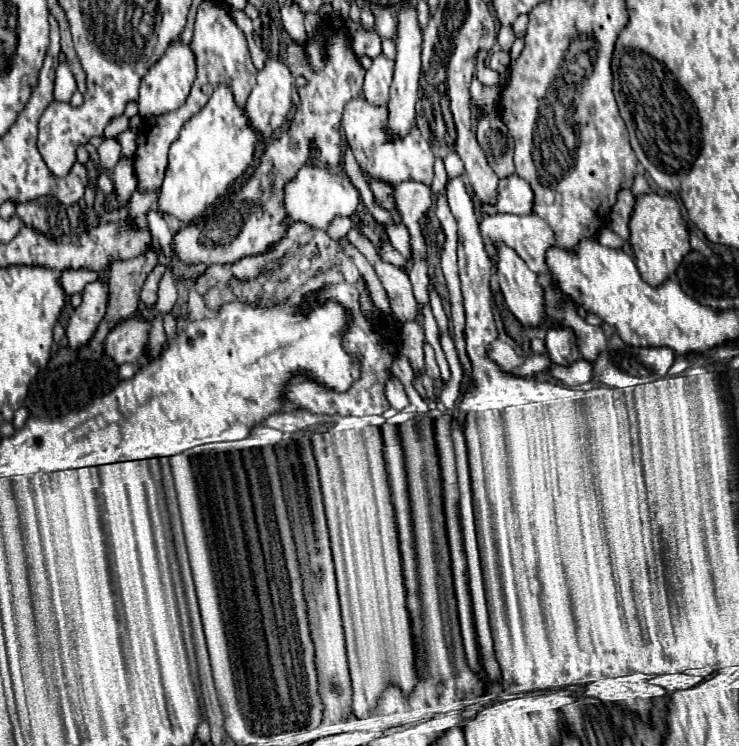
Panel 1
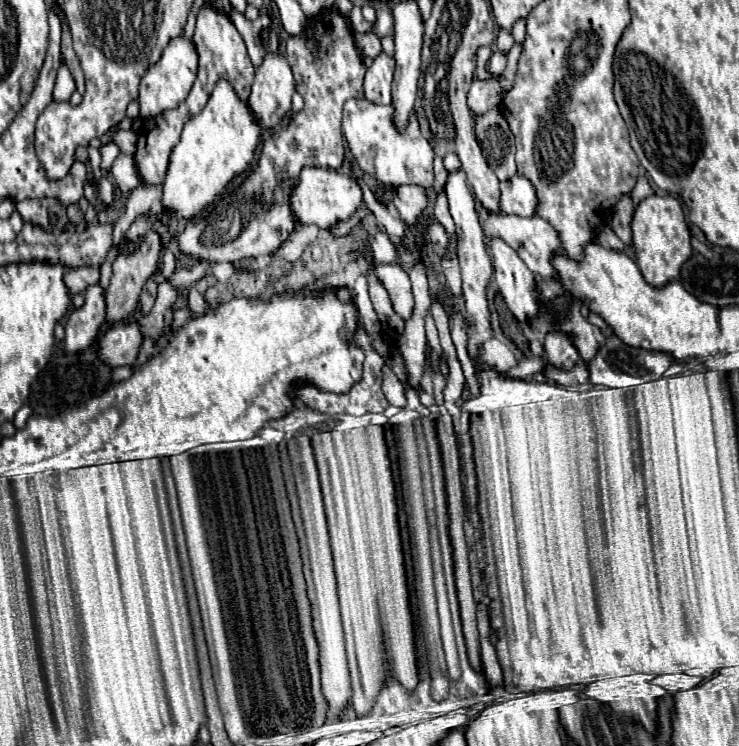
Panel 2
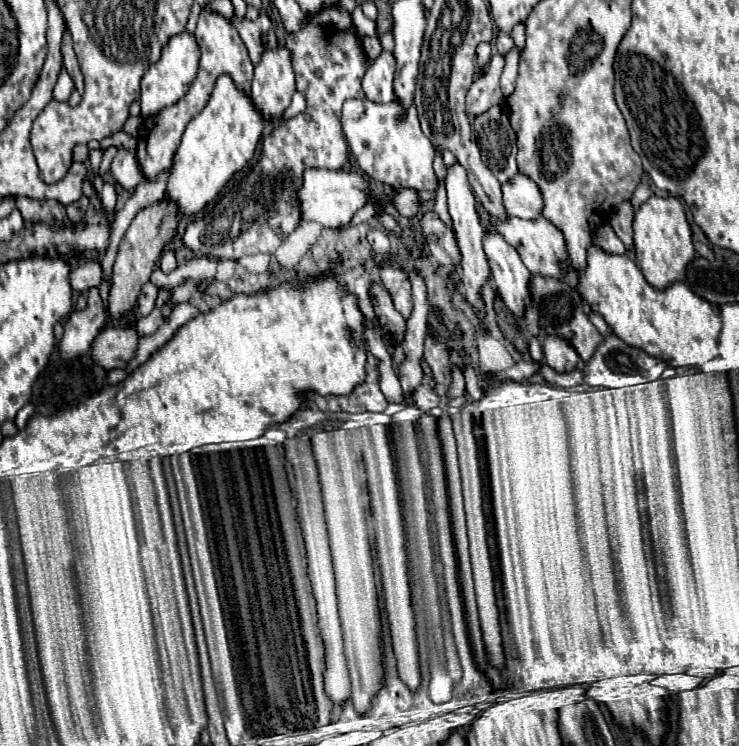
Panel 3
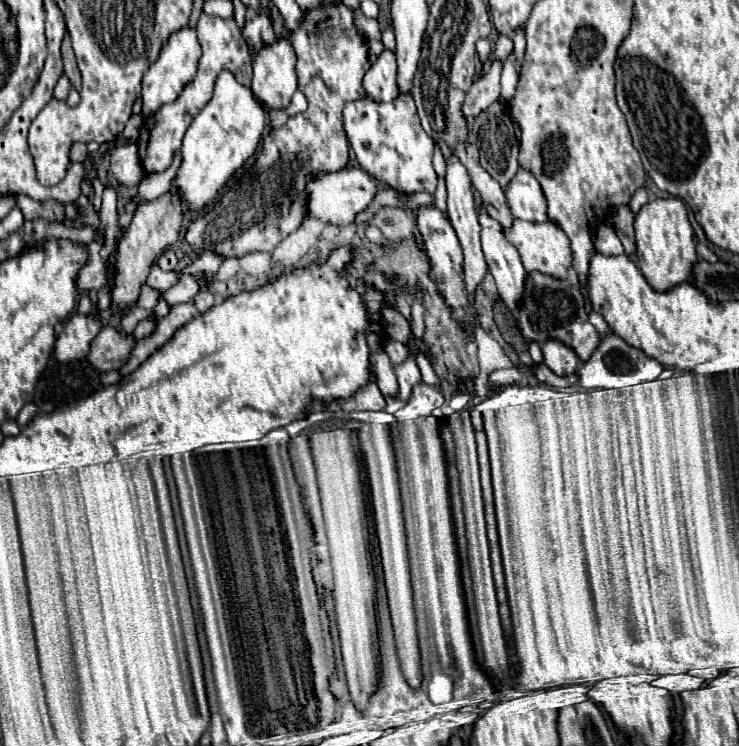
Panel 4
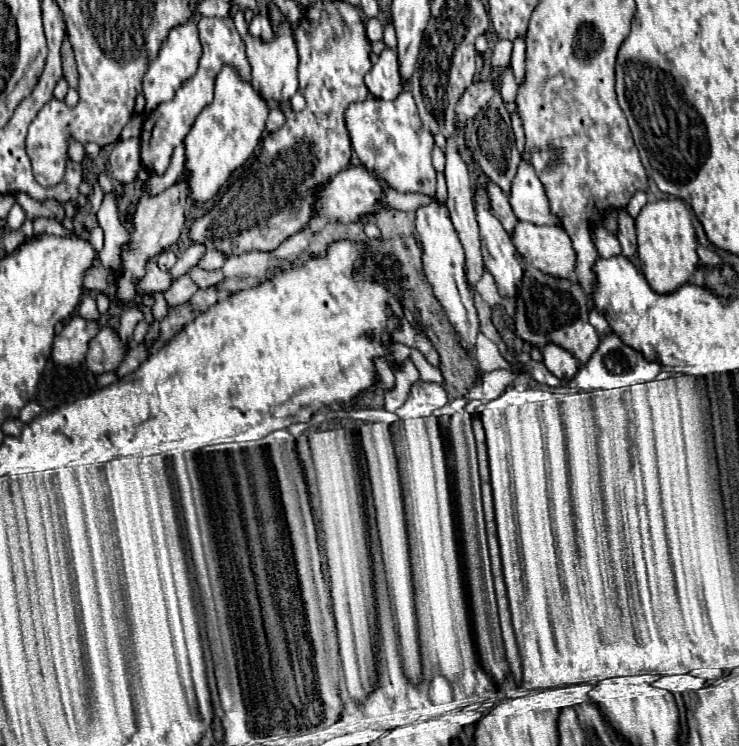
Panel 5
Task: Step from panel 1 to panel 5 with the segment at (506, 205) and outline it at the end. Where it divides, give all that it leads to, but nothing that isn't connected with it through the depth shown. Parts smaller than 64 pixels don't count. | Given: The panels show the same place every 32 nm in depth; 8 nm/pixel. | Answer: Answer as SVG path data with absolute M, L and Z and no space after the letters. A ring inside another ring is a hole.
M520 162L518 174L514 176L512 184L514 184L514 188L510 188L508 200L510 200L510 206L518 220L526 220L532 224L560 226L560 218L550 214L548 198L530 164Z

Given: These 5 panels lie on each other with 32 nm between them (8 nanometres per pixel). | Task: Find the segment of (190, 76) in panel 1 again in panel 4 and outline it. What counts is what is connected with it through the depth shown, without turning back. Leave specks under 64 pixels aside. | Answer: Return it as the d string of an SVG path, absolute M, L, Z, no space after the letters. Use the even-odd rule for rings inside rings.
M186 26L168 38L168 42L162 46L160 58L154 64L150 64L148 72L142 78L142 116L154 114L160 106L170 104L172 100L180 96L184 86L196 76L200 54L202 52L200 52L200 44L196 38L196 30Z

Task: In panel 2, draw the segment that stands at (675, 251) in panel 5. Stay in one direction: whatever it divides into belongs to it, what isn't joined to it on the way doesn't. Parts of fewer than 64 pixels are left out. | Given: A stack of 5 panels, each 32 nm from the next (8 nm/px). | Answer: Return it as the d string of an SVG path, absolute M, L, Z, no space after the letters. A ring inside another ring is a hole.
M648 196L644 198L634 212L632 218L632 246L636 252L636 264L644 276L644 280L656 288L680 276L680 266L688 256L692 256L690 246L690 230L684 220L684 212L680 202L674 196Z

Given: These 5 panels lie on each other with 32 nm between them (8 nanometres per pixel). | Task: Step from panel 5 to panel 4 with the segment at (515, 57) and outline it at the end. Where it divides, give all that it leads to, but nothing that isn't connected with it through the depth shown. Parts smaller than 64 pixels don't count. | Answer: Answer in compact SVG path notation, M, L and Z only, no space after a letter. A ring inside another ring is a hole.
M520 28L520 32L514 32L512 40L514 40L514 54L516 54L516 58L518 58L518 68L520 68L522 56L524 56L524 46L526 46L526 42L524 42L524 30Z

